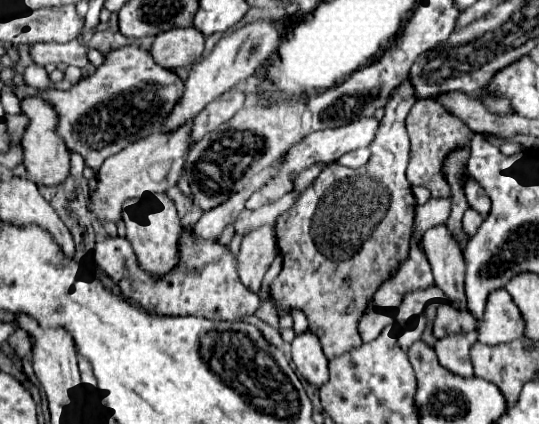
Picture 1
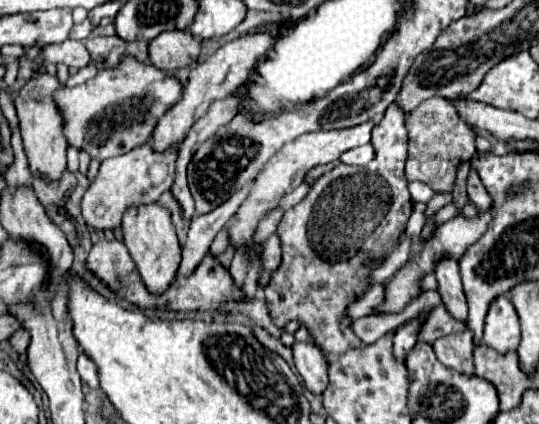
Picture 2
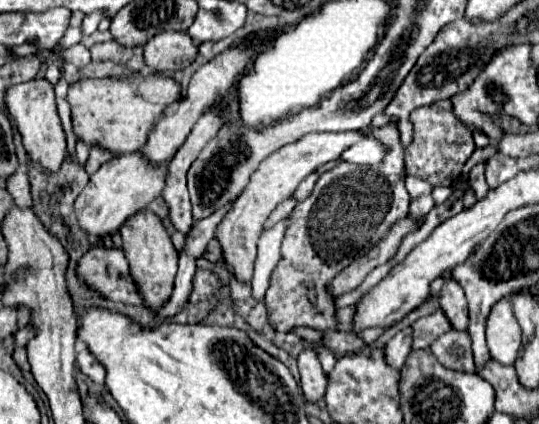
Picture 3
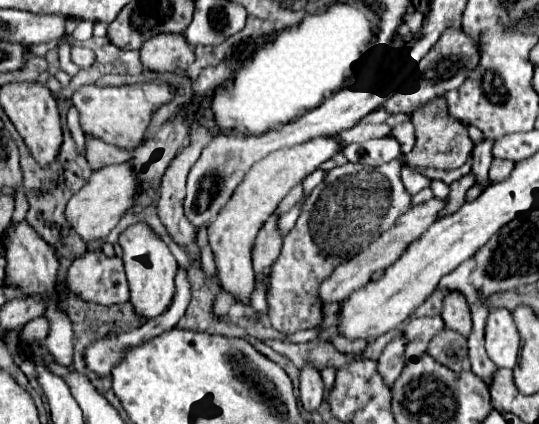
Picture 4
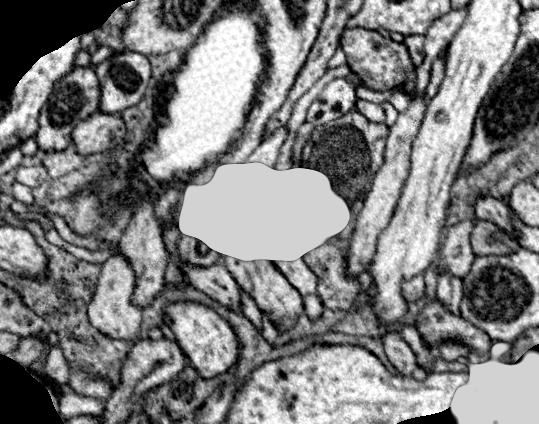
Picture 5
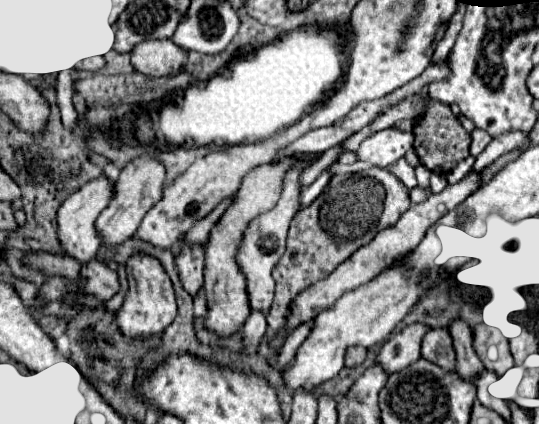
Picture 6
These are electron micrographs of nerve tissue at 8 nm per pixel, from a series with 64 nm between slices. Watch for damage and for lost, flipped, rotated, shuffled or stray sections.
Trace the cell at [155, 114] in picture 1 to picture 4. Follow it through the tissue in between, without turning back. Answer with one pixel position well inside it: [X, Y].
[119, 116]

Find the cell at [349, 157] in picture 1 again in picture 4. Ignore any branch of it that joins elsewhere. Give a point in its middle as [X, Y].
[376, 153]

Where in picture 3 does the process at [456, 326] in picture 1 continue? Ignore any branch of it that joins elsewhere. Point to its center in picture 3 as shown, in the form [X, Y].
[426, 330]

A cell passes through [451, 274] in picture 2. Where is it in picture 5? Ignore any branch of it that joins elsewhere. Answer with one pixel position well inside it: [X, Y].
[487, 208]

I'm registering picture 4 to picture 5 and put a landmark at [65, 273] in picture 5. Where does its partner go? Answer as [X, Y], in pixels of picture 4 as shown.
[63, 159]

